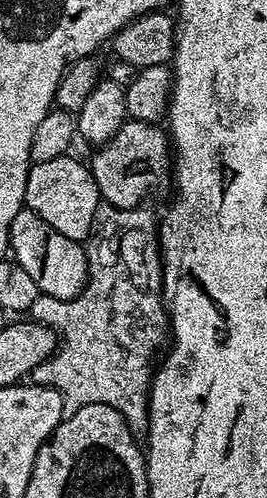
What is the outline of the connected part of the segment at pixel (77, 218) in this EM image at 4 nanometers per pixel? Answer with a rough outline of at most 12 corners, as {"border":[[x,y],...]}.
{"border":[[68,154],[29,168],[25,207],[84,244],[103,200]]}

